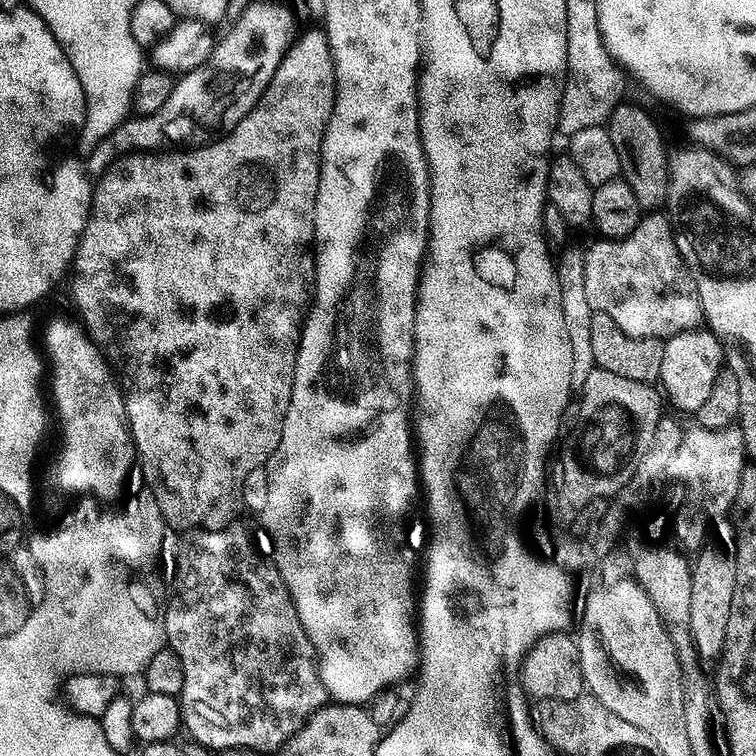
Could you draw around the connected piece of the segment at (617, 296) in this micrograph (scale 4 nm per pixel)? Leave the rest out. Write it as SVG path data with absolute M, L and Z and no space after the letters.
M652 210L641 215L638 226L632 232L619 238L596 238L584 252L586 262L586 299L593 312L610 314L626 334L636 338L658 338L664 340L679 332L689 332L701 323L700 299L692 275L684 267L678 246L672 237L672 228L667 215L660 210Z

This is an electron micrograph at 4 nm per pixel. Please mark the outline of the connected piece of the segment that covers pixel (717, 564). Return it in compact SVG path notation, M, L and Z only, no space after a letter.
M705 545L693 561L690 586L690 630L698 659L703 665L721 659L730 603L736 585L736 559L726 549Z

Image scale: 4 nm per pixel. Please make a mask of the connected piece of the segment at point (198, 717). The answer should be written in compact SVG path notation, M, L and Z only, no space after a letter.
M237 522L226 526L222 530L206 530L197 528L183 533L180 540L180 549L176 552L176 581L172 584L172 593L163 605L165 618L165 638L167 647L172 649L174 654L182 662L182 690L178 697L180 701L180 719L183 727L188 728L188 736L197 740L199 744L205 744L210 750L222 748L249 748L258 754L264 752L279 753L284 745L288 743L299 728L317 711L329 703L330 697L320 676L320 666L316 655L316 648L313 646L302 622L300 621L300 610L296 606L296 600L292 591L288 589L288 583L282 578L282 574L276 568L271 559L268 560L256 549L252 536L243 528L243 523Z

